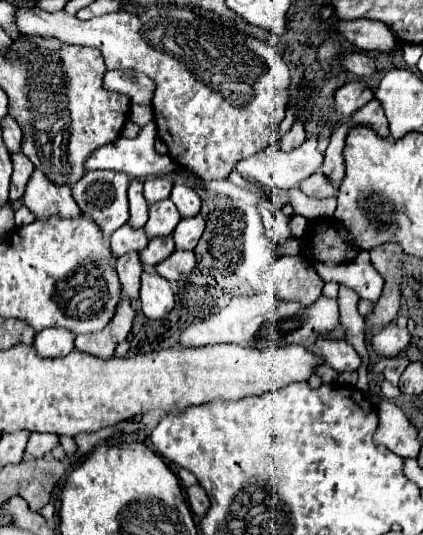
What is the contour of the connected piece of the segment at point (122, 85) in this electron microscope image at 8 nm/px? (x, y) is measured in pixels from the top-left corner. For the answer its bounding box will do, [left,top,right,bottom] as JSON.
[105,71,155,107]

